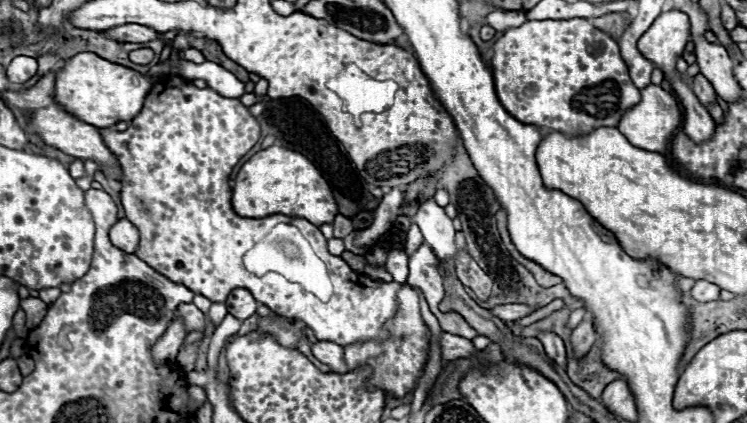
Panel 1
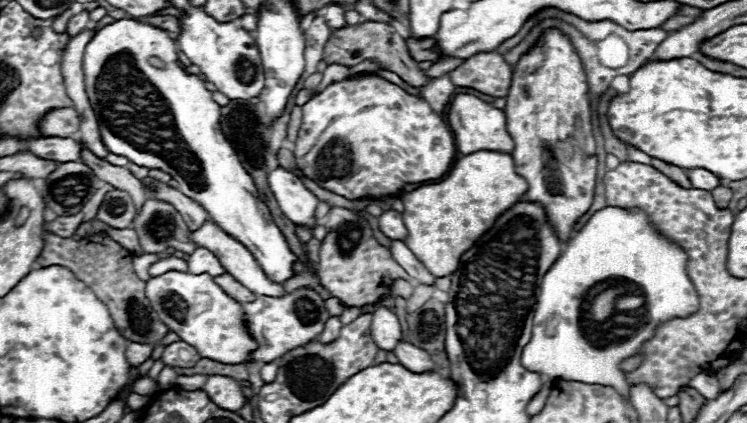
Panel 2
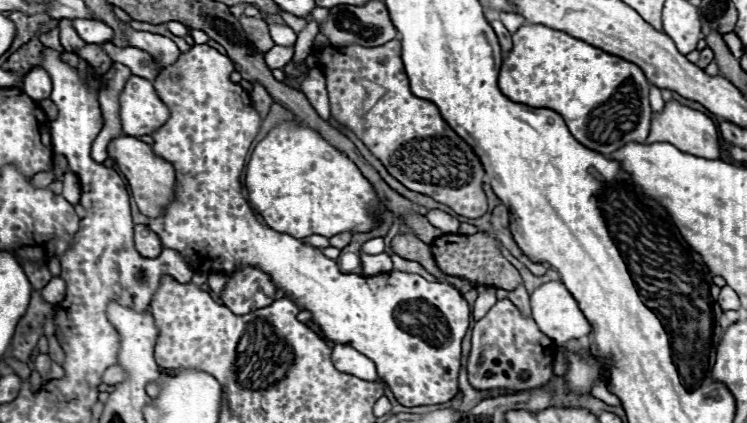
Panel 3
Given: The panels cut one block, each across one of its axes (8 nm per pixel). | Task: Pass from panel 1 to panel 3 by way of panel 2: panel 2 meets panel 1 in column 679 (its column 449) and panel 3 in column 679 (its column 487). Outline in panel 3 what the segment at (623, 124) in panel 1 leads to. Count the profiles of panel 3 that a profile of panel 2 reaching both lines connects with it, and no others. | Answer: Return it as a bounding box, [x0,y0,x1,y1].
[646,100,720,160]

